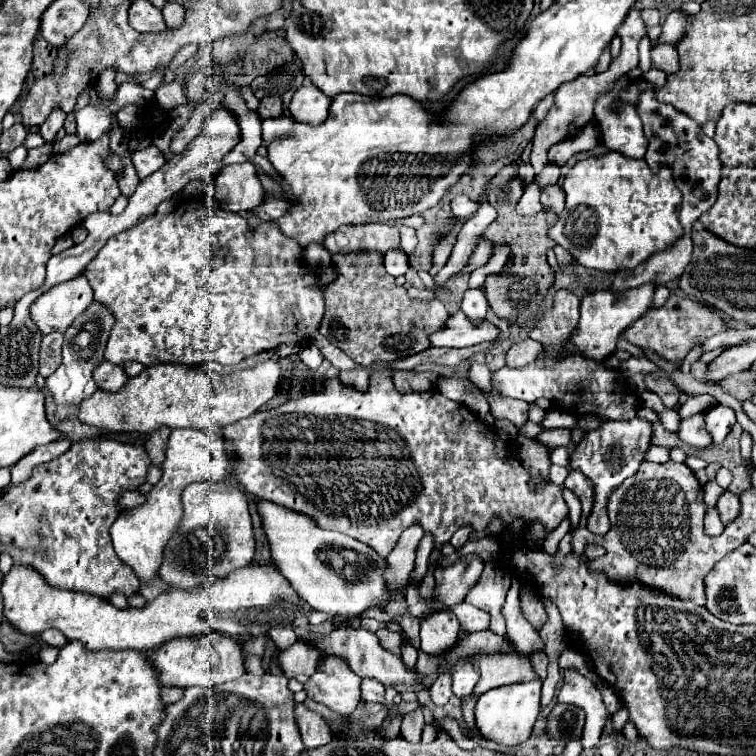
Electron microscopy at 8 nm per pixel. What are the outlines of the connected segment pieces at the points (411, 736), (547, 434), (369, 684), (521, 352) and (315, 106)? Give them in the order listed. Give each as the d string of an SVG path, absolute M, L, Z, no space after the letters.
M416 709L412 715L406 715L402 719L402 729L400 729L400 737L410 741L410 743L418 743L422 737L422 727L424 727L424 717L422 717L422 709Z
M552 429L540 433L540 443L552 451L556 447L568 447L570 445L570 431L568 429Z
M362 679L362 699L372 703L384 703L384 685L376 679Z
M524 339L520 343L512 343L508 353L506 353L506 365L508 367L526 367L528 363L532 363L538 353L542 351L542 345L538 341L532 339Z
M308 83L294 93L288 111L294 121L318 125L326 121L328 107L330 107L330 97L326 97L316 85Z

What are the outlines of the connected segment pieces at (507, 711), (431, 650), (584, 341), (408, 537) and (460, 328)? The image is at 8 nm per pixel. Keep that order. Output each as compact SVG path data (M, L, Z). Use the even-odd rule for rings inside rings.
M526 681L526 683L514 683L514 685L502 685L498 689L490 689L478 697L474 719L476 729L480 737L494 741L504 747L516 747L524 743L534 727L534 721L540 713L540 687L542 681Z
M438 611L428 615L420 623L420 637L422 637L422 651L428 655L446 655L454 643L458 643L460 623L452 611Z
M650 283L642 287L634 287L622 295L614 295L610 291L596 291L596 293L584 295L580 305L580 325L578 325L578 331L570 337L570 343L590 359L596 359L596 361L606 359L616 351L618 335L624 331L624 327L630 327L630 323L634 323L650 309L652 297L654 297L654 285Z
M414 525L414 527L408 527L398 545L394 547L394 551L388 555L386 559L386 571L384 571L384 581L386 581L386 587L390 591L400 591L408 585L408 579L410 579L410 573L414 569L414 559L416 559L416 549L418 549L418 543L420 539L424 537L424 531L422 527Z
M462 311L448 317L446 325L430 335L430 345L434 347L470 347L484 341L494 341L498 329L488 321L468 321Z

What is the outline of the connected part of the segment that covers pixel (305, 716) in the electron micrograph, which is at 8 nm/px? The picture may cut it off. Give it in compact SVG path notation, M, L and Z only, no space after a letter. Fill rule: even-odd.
M296 703L294 715L296 715L296 723L300 729L302 741L308 749L320 747L320 745L326 745L332 741L332 733L328 729L326 721L318 713L312 713L310 709L306 709L304 703Z

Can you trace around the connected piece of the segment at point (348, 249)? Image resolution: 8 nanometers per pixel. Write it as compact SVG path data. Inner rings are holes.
M368 223L358 227L340 227L338 231L326 235L324 247L334 253L354 253L354 251L378 251L386 253L400 247L398 227L386 223Z

